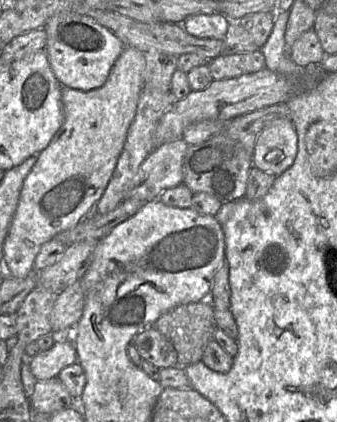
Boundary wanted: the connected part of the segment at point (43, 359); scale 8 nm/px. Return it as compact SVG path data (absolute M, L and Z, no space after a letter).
M58 338L46 351L30 358L31 373L38 381L56 378L60 371L78 361L76 348L70 338Z

